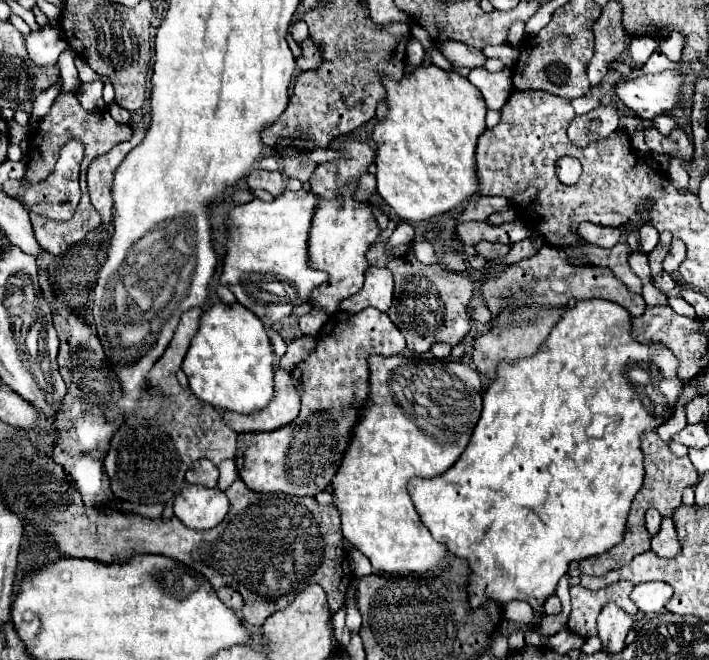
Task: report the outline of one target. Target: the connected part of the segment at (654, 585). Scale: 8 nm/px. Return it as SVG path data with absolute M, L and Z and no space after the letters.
M643 582L637 584L631 592L631 600L645 614L659 614L665 608L665 602L671 598L673 588L667 582Z

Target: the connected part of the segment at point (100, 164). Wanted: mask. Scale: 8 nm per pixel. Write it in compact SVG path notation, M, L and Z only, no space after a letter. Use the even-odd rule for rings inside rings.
M135 130L133 138L129 142L121 142L117 144L113 150L109 150L107 154L97 156L87 170L87 186L89 186L89 196L91 196L91 204L93 208L101 214L103 218L103 228L109 226L111 222L111 208L113 208L113 198L111 198L111 188L113 188L113 172L117 170L117 166L121 164L121 160L125 160L125 156L129 154L129 150L133 146L137 146L145 136L145 130Z

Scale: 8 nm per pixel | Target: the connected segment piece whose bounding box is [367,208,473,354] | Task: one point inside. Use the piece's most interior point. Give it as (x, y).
(429, 305)

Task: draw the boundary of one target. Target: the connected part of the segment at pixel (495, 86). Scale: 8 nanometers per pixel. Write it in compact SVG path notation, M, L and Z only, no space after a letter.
M473 68L469 72L469 80L473 86L481 90L489 110L501 110L509 98L509 90L513 90L511 74L507 68L499 72L487 72L485 68Z

